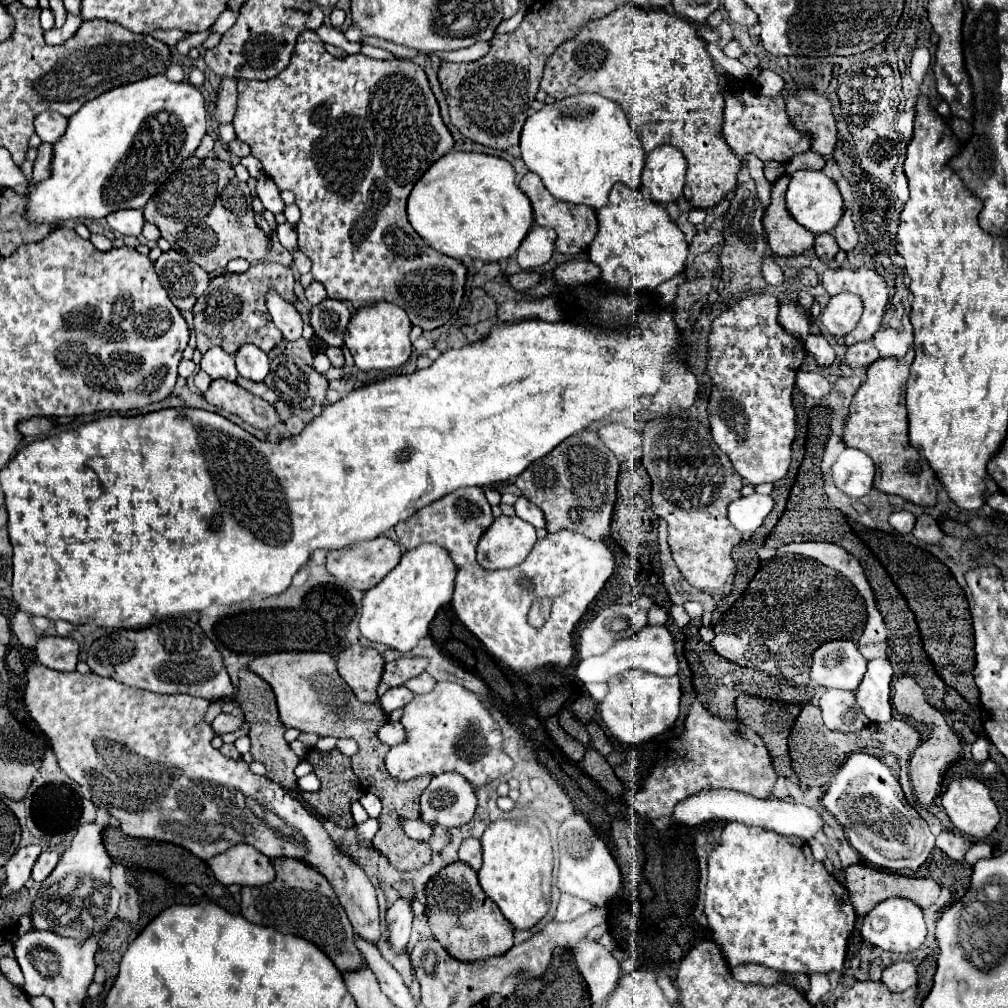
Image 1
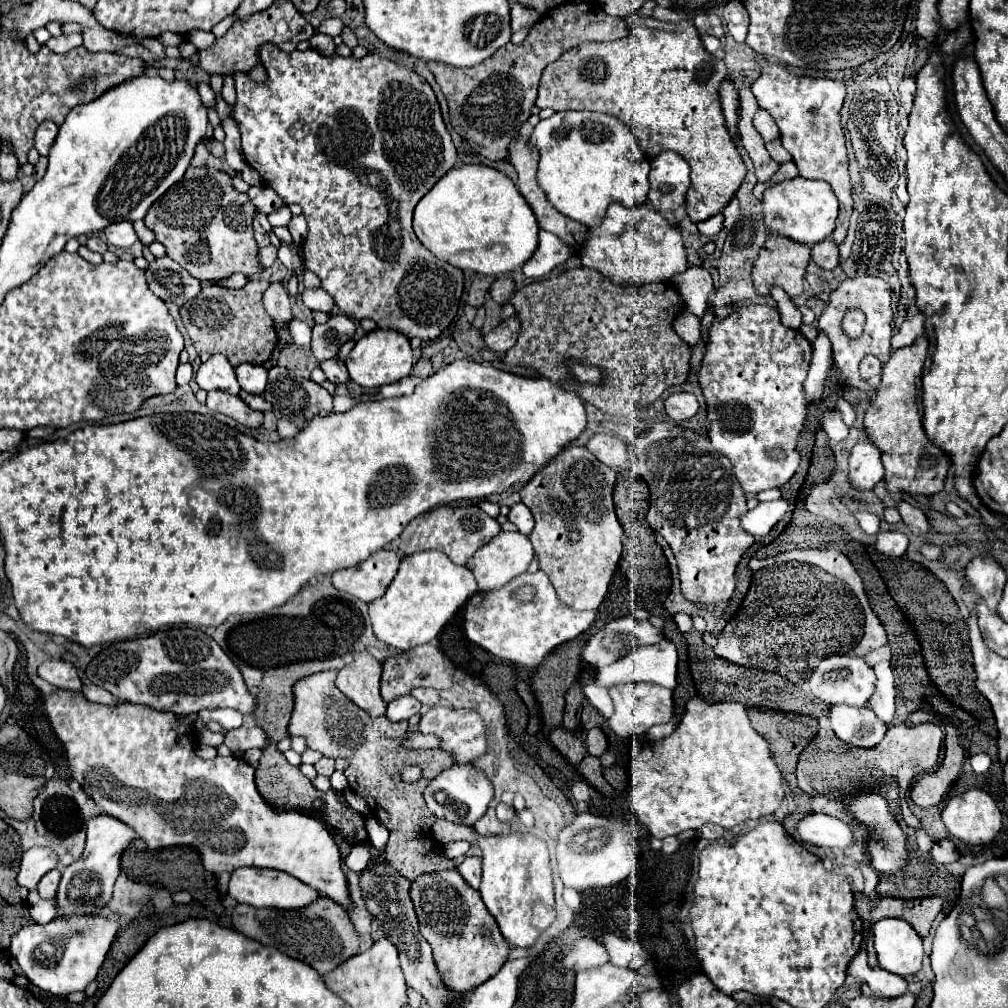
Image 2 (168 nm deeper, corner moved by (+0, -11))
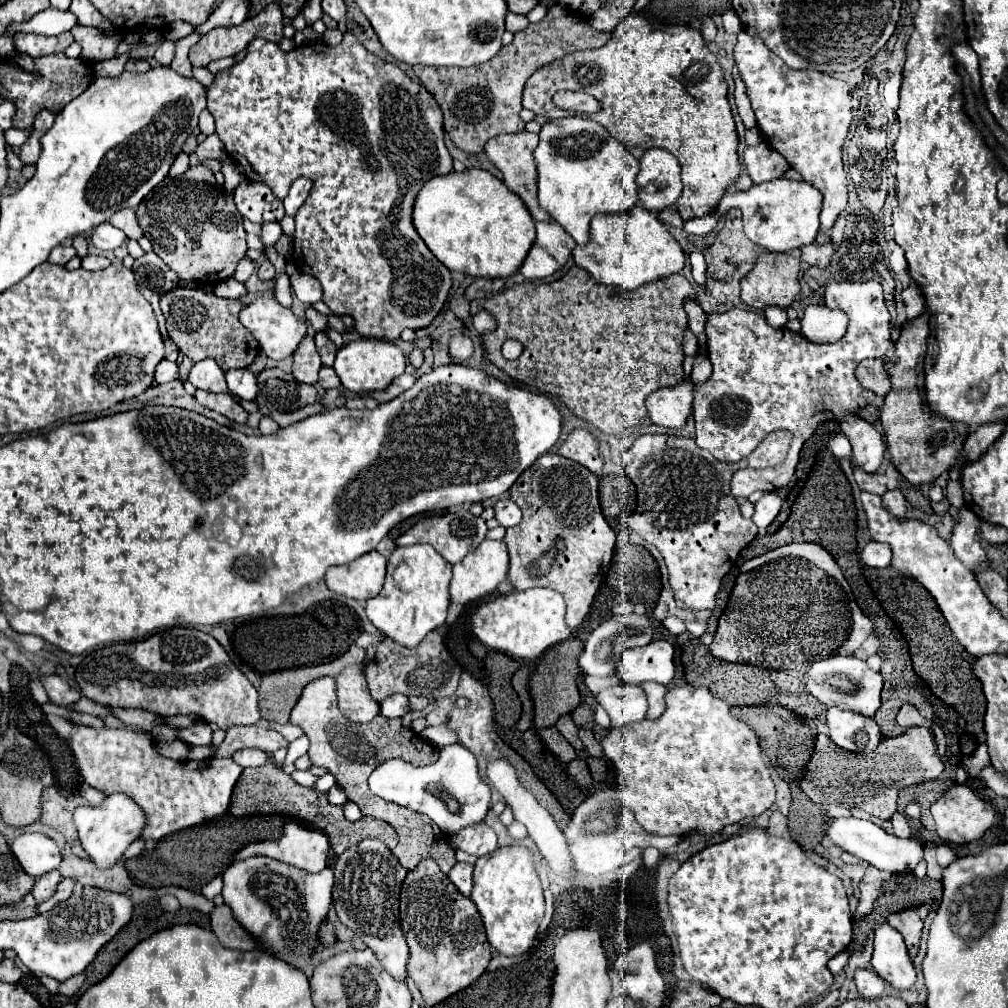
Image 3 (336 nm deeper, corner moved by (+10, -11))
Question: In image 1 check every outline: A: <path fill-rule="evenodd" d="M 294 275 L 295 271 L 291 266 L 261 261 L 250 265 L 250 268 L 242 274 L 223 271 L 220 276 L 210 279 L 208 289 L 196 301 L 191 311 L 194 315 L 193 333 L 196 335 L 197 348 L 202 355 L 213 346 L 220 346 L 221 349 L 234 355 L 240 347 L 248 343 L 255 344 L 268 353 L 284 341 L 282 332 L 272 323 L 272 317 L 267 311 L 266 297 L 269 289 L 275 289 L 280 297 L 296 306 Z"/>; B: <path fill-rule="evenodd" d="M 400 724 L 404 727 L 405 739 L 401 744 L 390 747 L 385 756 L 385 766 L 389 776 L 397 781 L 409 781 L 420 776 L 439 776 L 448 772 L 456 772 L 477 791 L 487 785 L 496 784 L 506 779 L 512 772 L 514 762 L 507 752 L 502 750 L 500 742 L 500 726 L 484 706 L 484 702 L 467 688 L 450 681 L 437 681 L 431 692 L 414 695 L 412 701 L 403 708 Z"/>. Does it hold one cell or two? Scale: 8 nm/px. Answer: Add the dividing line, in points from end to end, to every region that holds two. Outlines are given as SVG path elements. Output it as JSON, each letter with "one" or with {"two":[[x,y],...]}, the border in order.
{"A":"one","B":"one"}

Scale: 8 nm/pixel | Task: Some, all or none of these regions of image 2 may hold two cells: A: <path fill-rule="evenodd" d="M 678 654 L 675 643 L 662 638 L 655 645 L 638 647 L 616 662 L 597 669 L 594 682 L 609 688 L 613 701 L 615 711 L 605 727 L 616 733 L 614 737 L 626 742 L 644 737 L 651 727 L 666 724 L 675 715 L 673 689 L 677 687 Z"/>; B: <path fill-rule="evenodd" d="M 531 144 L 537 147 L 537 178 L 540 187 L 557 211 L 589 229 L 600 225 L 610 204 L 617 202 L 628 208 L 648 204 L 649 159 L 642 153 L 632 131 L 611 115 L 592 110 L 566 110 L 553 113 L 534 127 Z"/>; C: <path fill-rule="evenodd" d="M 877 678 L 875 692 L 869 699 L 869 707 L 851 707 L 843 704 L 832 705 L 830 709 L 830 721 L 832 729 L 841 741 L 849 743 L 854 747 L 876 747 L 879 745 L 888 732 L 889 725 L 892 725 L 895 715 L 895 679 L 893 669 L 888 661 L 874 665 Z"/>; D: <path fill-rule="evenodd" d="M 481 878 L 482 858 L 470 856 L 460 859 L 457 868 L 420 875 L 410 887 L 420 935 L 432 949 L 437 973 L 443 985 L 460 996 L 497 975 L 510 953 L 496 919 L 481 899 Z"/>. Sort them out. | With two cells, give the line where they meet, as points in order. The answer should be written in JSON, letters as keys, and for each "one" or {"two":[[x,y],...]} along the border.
{"A":{"two":[[608,687],[627,682],[652,682],[672,690]]},"B":"one","C":{"two":[[868,708],[877,717],[888,726]]},"D":{"two":[[457,868],[457,872],[471,886],[478,890]]}}

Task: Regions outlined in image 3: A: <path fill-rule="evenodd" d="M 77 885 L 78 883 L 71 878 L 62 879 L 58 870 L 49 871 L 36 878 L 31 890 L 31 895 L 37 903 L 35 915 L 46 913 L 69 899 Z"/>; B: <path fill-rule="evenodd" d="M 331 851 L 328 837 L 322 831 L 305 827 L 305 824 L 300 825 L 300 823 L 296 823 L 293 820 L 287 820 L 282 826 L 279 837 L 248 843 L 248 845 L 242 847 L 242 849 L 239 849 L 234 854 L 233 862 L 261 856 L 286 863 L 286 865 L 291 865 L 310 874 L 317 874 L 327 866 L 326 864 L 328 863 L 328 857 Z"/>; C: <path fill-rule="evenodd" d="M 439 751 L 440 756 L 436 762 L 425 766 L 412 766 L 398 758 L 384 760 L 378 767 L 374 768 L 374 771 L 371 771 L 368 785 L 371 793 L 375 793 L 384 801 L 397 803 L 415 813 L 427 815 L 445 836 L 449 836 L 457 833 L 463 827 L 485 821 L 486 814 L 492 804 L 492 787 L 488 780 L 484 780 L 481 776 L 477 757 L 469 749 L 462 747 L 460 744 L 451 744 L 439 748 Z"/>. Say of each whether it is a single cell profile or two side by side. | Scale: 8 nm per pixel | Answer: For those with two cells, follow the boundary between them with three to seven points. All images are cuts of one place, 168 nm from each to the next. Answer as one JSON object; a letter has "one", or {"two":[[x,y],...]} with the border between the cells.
{"A":{"two":[[62,879],[56,886],[53,895],[37,904]]},"B":"one","C":"one"}

